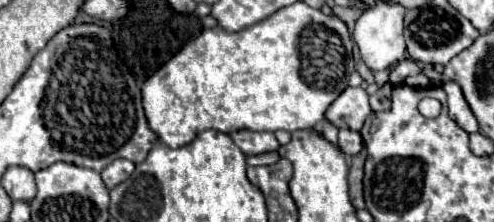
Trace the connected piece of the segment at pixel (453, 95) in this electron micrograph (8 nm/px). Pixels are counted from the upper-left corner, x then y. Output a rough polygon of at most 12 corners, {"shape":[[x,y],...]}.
{"shape":[[445,82],[449,116],[477,132],[477,120],[455,82]]}

